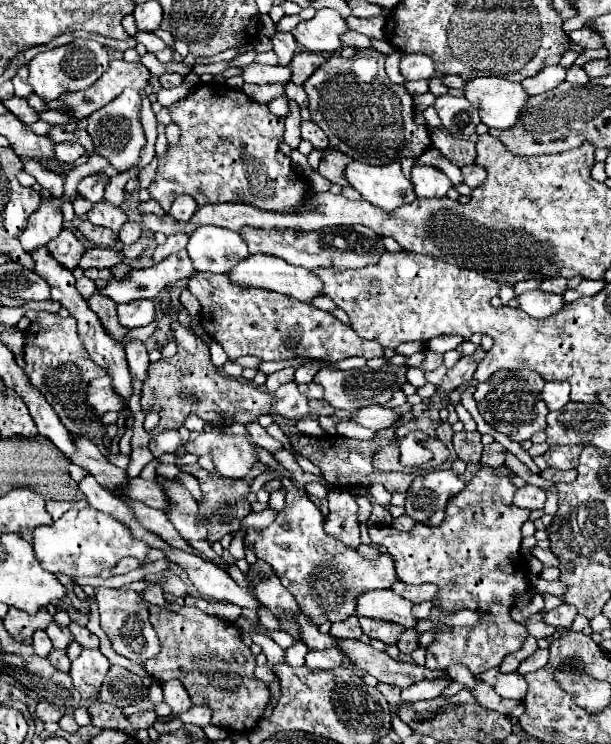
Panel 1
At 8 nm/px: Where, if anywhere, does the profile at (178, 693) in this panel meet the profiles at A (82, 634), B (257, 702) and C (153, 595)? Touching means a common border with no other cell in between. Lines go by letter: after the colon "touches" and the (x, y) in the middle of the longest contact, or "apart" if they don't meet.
A: apart
B: touches (183, 687)
C: apart

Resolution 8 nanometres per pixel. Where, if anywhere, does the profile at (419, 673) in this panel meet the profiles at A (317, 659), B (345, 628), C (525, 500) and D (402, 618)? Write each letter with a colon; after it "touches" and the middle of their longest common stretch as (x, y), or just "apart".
A: touches (342, 653)
B: touches (348, 638)
C: apart
D: apart

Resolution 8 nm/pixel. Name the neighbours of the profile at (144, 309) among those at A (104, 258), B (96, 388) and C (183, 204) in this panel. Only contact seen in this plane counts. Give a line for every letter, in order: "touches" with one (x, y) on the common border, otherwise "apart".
A: apart
B: apart
C: apart

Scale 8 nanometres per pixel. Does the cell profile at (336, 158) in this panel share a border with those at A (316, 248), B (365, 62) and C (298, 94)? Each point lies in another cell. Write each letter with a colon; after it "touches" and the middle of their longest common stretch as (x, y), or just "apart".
A: apart
B: touches (341, 151)
C: apart

